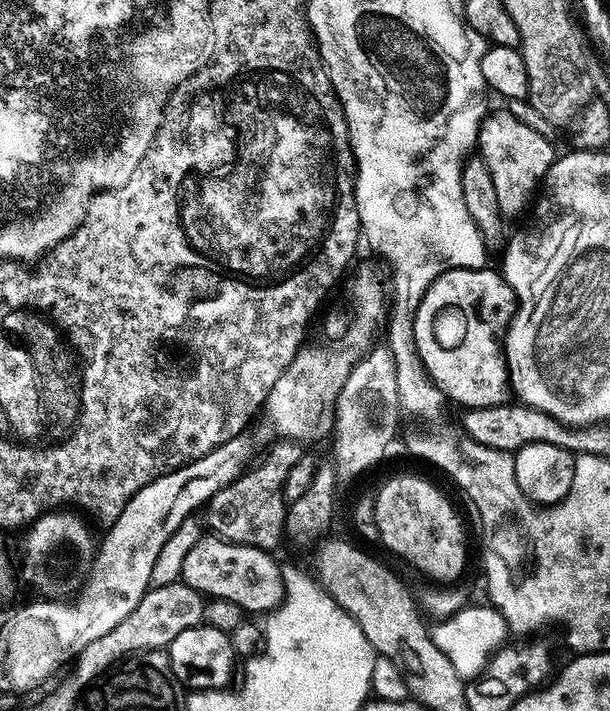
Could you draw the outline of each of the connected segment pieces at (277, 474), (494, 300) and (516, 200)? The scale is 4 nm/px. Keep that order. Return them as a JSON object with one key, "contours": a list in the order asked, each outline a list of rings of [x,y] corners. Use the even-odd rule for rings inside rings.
{"contours":[[[[282,440],[278,443],[280,444],[270,450],[260,466],[255,465],[247,469],[234,483],[224,487],[208,500],[204,508],[204,514],[206,514],[204,522],[213,535],[217,535],[221,540],[230,541],[232,544],[248,545],[267,552],[274,551],[280,540],[283,541],[288,505],[284,496],[284,484],[288,472],[297,462],[282,460],[280,456],[300,460],[304,450],[301,445],[293,441]]],[[[491,267],[483,268],[450,268],[447,272],[432,283],[426,290],[426,294],[422,298],[422,302],[416,311],[414,318],[414,342],[418,346],[418,354],[422,358],[424,368],[428,372],[428,377],[438,386],[438,390],[442,390],[442,394],[449,401],[452,400],[456,404],[461,404],[461,409],[469,408],[485,408],[486,406],[498,406],[505,403],[510,396],[510,385],[508,383],[508,363],[504,361],[504,345],[502,337],[508,330],[509,324],[512,323],[512,315],[516,313],[516,295],[514,290],[504,281],[503,275],[499,271],[491,272]]],[[[511,110],[489,111],[485,115],[480,124],[478,156],[486,162],[490,178],[494,178],[494,190],[498,190],[498,206],[503,216],[512,218],[527,206],[528,199],[530,204],[534,193],[541,187],[545,174],[548,173],[548,167],[558,155],[557,149],[552,147],[553,141],[542,138],[542,134],[530,130],[530,126],[522,126],[522,122],[514,118]]]]}

